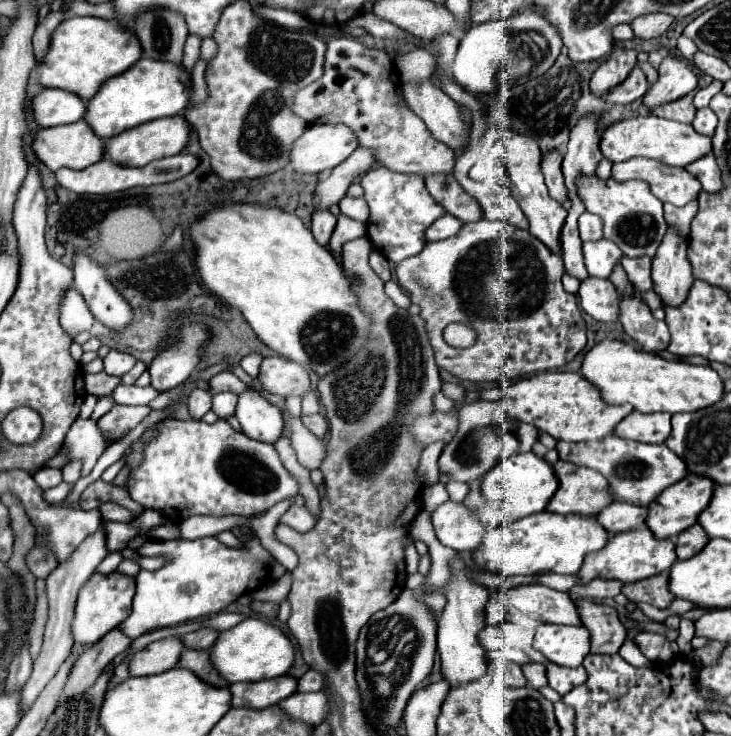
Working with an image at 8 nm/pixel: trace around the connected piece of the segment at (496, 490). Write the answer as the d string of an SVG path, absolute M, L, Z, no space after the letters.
M525 452L517 456L503 458L489 474L483 476L481 492L485 496L485 506L475 510L477 518L481 518L487 524L503 524L507 520L515 522L529 514L543 512L553 494L559 488L559 478L555 476L555 468L535 452Z

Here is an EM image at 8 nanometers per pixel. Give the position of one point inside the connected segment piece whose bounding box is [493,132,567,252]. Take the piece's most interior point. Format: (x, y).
(517, 157)

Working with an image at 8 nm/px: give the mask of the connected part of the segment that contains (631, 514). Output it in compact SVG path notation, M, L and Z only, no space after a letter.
M613 502L597 514L599 524L609 534L641 528L641 526L645 526L645 518L647 518L645 506L635 506L635 504L627 504L627 502Z

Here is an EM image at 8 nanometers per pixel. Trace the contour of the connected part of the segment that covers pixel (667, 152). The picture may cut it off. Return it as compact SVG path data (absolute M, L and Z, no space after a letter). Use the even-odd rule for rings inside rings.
M649 114L649 116L617 120L611 126L607 126L601 132L599 150L611 162L623 162L633 156L643 156L643 158L653 158L667 166L687 166L689 162L711 152L711 138L697 134L693 126L685 126L681 122L669 122L665 118L657 118Z

